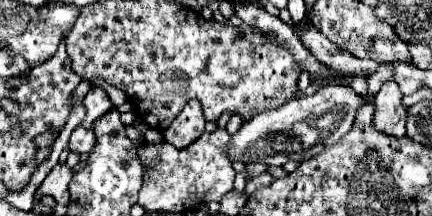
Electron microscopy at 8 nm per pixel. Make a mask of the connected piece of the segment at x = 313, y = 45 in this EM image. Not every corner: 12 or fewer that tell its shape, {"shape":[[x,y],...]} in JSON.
{"shape":[[306,21],[294,31],[326,67],[344,75],[378,69],[372,59],[356,59],[340,51]]}

